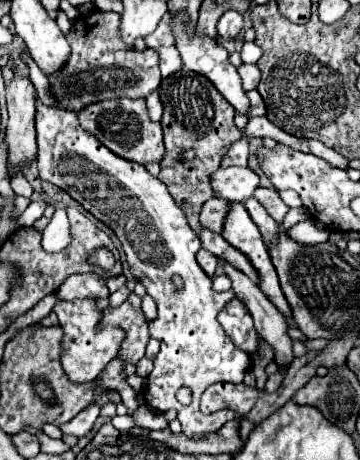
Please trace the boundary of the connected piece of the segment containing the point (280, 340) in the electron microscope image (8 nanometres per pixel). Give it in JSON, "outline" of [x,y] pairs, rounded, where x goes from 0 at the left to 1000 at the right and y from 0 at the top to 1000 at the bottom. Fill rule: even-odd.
{"outline":[[[603,561],[603,570],[619,583],[619,591],[636,600],[636,609],[647,613],[653,648],[664,648],[664,657],[675,657],[686,674],[697,678],[708,696],[708,717],[719,722],[719,730],[753,752],[764,752],[769,791],[803,796],[814,783],[814,765],[808,765],[808,735],[797,726],[803,704],[792,700],[792,691],[775,683],[758,657],[719,630],[719,622],[708,622],[669,587],[642,578],[619,561]]]}

